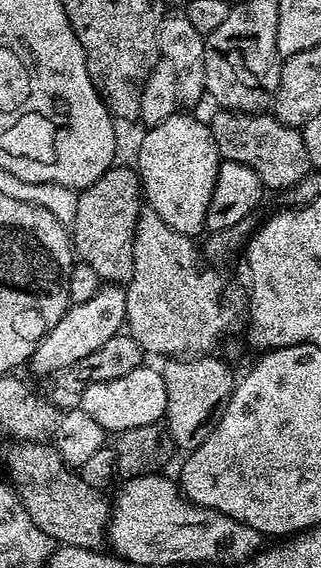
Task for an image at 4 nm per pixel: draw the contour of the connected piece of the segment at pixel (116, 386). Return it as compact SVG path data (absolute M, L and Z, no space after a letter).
M143 364L135 368L134 371L128 372L126 376L120 376L119 379L108 380L107 383L96 383L88 387L80 395L80 409L88 412L96 424L100 424L102 429L107 432L121 432L128 428L140 428L140 424L152 424L159 421L166 413L166 389L161 373L154 370L149 364Z

